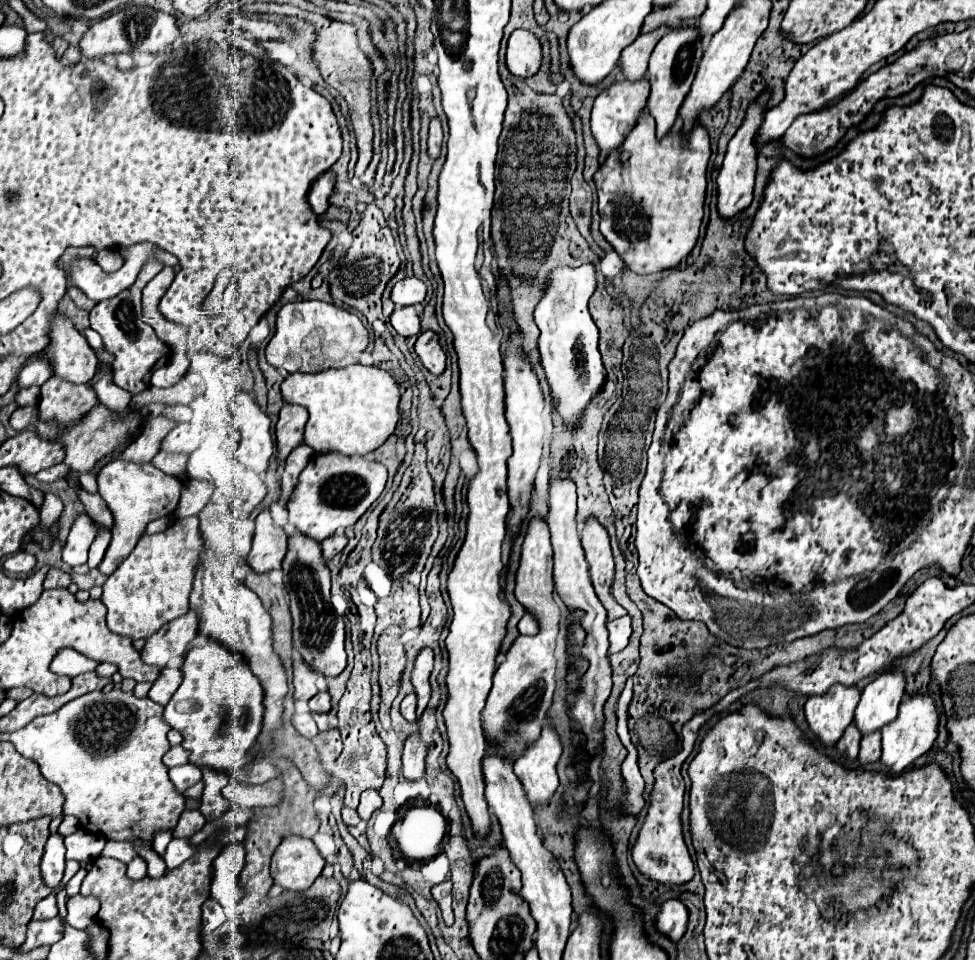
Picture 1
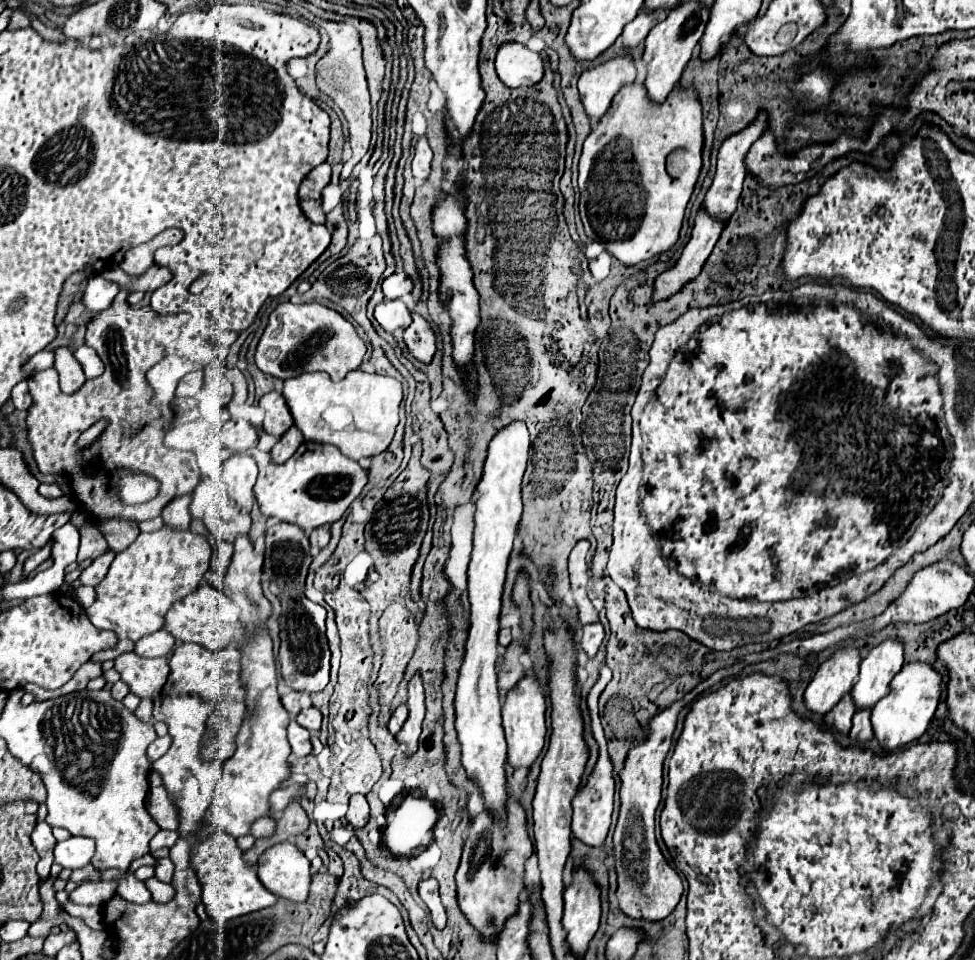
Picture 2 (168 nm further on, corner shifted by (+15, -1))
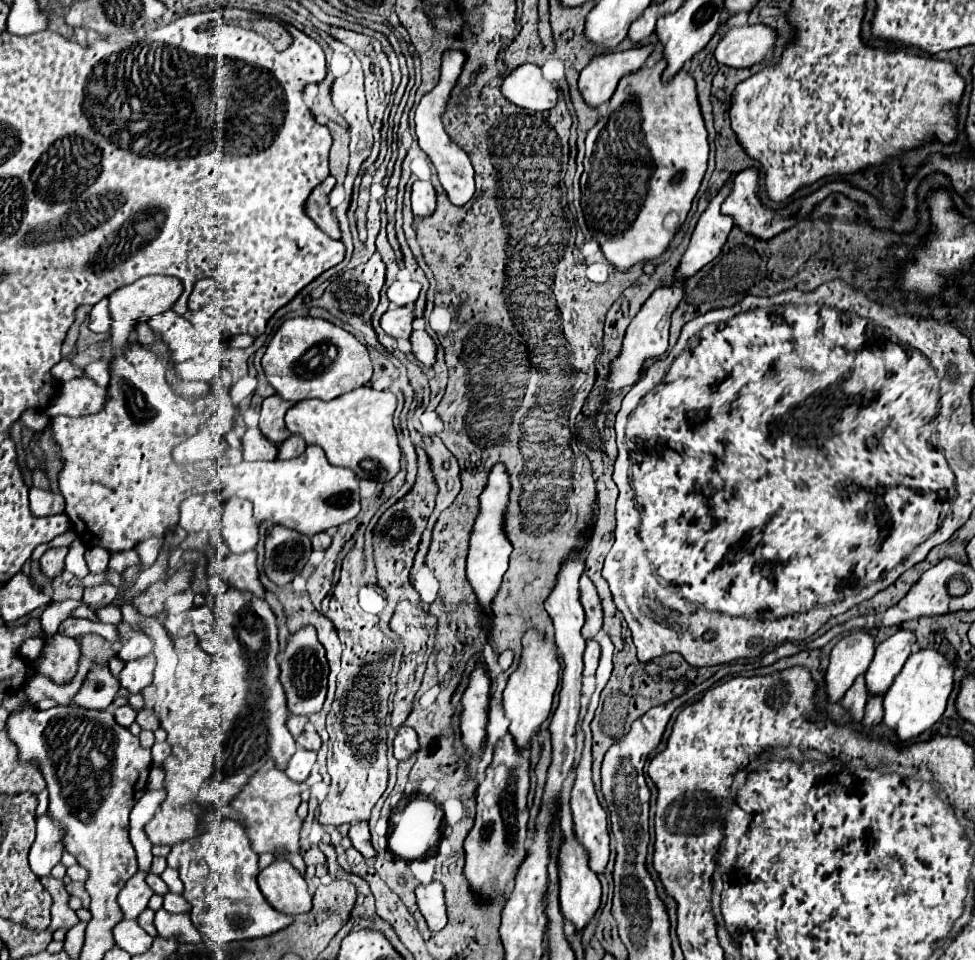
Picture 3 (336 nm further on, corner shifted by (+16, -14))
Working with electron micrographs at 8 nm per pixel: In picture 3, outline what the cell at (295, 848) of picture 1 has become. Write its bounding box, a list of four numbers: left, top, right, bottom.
[258,858,312,914]

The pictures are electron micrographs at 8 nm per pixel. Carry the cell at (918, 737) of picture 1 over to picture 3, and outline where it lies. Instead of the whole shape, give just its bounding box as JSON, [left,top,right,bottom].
[884,648,954,740]

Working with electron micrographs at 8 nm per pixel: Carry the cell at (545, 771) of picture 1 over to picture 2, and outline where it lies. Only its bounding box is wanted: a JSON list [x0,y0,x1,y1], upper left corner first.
[503,673,545,769]

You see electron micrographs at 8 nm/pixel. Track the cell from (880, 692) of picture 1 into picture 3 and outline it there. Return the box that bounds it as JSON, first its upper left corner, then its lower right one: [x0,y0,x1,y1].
[866,630,916,694]

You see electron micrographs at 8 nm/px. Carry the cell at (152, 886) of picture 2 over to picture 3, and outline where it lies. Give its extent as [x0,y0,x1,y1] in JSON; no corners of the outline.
[156,908,202,944]

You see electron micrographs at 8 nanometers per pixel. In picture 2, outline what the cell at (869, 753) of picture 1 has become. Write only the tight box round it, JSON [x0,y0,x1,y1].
[849,711,873,743]

